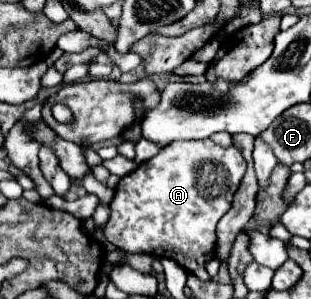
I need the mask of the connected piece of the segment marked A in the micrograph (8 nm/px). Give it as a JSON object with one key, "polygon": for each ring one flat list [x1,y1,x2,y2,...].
{"polygon":[[211,139,203,141,173,141,163,147,153,159,141,163,133,173,125,175,117,189,115,197,109,203,111,217,105,227,107,241,127,253,149,253,155,257,167,257,183,265,185,271,191,271,201,281,209,281,205,265,213,259,215,253,215,227,219,219,229,211,233,193,239,189,247,163,237,147,219,147]]}

